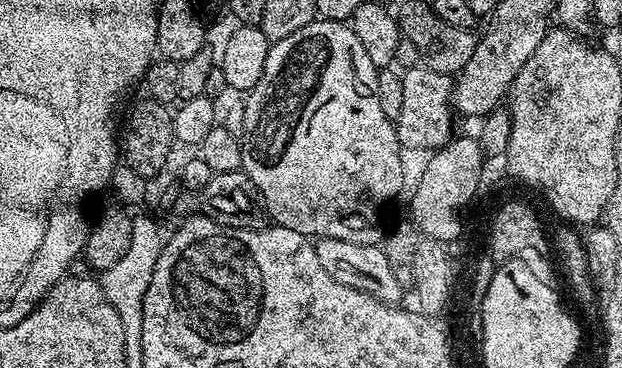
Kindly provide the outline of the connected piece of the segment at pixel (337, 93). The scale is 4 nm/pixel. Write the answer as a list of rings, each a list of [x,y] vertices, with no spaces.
[[[317,17],[310,25],[302,25],[298,33],[290,33],[290,37],[275,40],[269,46],[266,57],[266,69],[262,69],[262,77],[258,77],[258,85],[247,92],[248,103],[243,104],[244,133],[240,140],[242,149],[242,169],[258,185],[264,198],[264,209],[267,218],[277,227],[294,229],[294,233],[302,233],[316,239],[337,239],[338,241],[354,241],[355,243],[376,243],[381,238],[380,222],[384,219],[384,206],[404,187],[404,159],[402,148],[396,136],[396,124],[382,113],[382,105],[378,101],[377,67],[370,61],[366,49],[362,49],[358,37],[354,37],[351,26],[339,19],[322,19]]]

